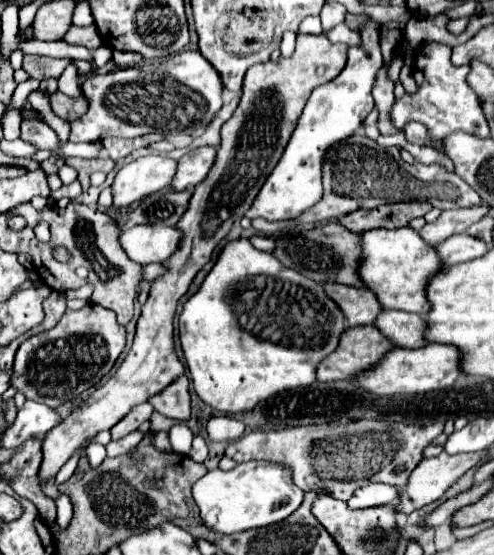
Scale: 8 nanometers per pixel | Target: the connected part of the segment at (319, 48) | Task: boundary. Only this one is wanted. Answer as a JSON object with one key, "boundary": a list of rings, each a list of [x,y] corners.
{"boundary":[[[298,35],[296,37],[296,51],[288,59],[280,59],[278,63],[268,61],[268,63],[252,65],[248,69],[248,73],[244,77],[244,95],[240,99],[240,105],[234,111],[234,115],[222,127],[222,145],[218,149],[216,163],[210,169],[206,181],[196,185],[196,191],[190,199],[190,207],[182,215],[182,219],[178,221],[178,227],[184,233],[182,245],[180,245],[178,253],[174,253],[168,261],[164,261],[168,271],[166,271],[166,275],[162,275],[154,281],[154,285],[150,289],[150,297],[148,297],[146,305],[142,307],[142,315],[140,315],[138,325],[136,325],[134,345],[132,345],[130,353],[126,355],[126,359],[122,361],[122,365],[118,367],[116,375],[112,375],[108,379],[108,383],[98,387],[98,391],[94,391],[90,395],[90,399],[86,403],[82,403],[70,417],[66,417],[62,423],[58,423],[54,429],[50,429],[50,433],[46,433],[46,437],[42,441],[42,451],[44,451],[44,461],[42,461],[42,467],[40,467],[40,479],[42,481],[48,481],[50,477],[54,477],[58,473],[58,469],[68,461],[68,457],[72,457],[72,453],[78,449],[80,443],[94,437],[98,431],[104,431],[104,429],[110,429],[112,425],[116,425],[134,405],[148,401],[152,395],[166,389],[178,375],[184,373],[184,365],[178,361],[178,355],[176,355],[176,349],[174,349],[174,333],[172,333],[178,299],[188,291],[194,275],[210,261],[214,247],[228,235],[234,221],[242,219],[244,213],[250,209],[250,205],[252,205],[254,197],[258,195],[260,187],[264,185],[266,177],[272,173],[278,159],[282,157],[284,147],[290,141],[292,131],[296,129],[298,117],[300,117],[312,89],[332,81],[344,69],[346,51],[348,51],[346,45],[330,43],[324,35]]]}

